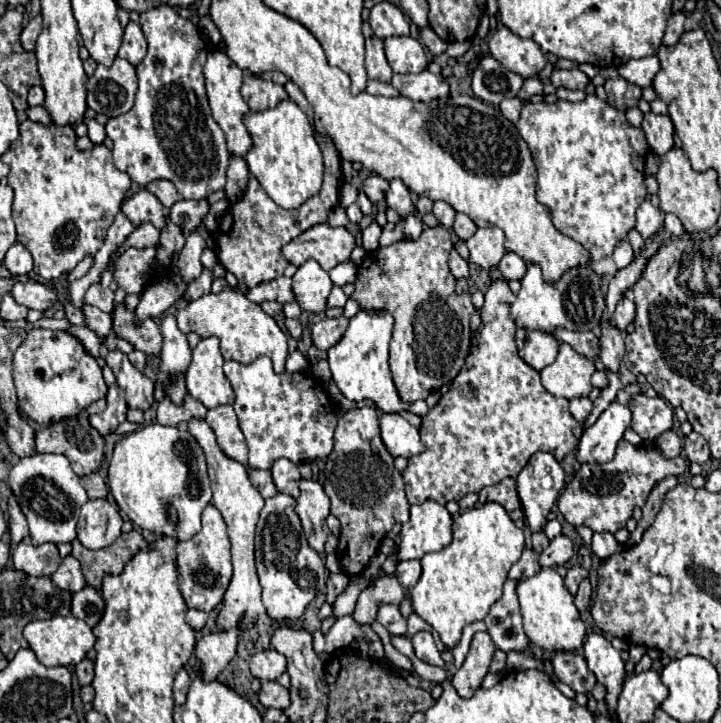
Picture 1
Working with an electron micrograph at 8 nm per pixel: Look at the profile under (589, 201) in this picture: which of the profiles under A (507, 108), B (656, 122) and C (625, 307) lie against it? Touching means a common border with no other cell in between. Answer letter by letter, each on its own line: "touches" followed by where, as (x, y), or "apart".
A: touches (520, 112)
B: touches (645, 138)
C: apart

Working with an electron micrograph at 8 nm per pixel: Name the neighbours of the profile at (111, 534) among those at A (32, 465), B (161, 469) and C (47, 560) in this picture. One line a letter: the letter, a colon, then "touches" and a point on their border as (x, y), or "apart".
A: touches (78, 518)
B: touches (116, 506)
C: apart

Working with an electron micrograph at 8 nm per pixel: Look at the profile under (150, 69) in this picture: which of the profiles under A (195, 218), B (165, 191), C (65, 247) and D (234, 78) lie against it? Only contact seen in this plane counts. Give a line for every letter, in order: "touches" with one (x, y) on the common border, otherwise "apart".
A: touches (194, 199)
B: touches (170, 181)
C: touches (120, 169)
D: touches (209, 105)

